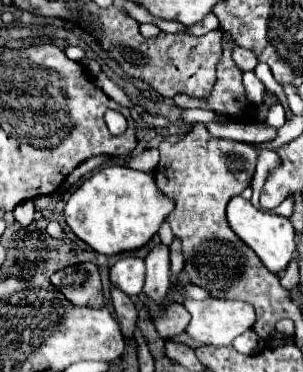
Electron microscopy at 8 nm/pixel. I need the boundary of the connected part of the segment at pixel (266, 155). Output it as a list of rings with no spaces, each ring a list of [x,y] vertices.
[[[258,150],[258,164],[256,164],[256,172],[254,172],[252,184],[250,184],[250,188],[252,188],[252,192],[254,192],[250,202],[254,202],[256,208],[260,208],[258,198],[260,198],[262,186],[264,186],[264,182],[266,182],[266,174],[268,174],[270,170],[274,170],[274,166],[278,166],[278,154],[272,152],[272,150]]]

